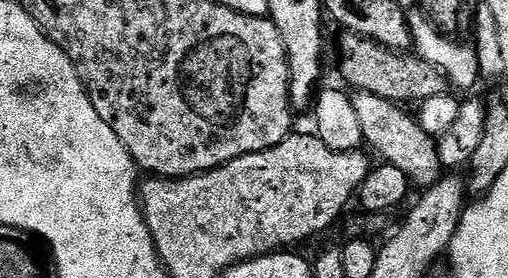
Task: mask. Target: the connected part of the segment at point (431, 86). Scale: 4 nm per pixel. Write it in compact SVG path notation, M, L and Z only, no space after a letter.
M346 31L341 35L343 37L338 41L338 57L342 60L342 77L351 90L380 95L380 99L395 103L421 103L436 95L451 92L452 87L435 62L424 61L410 51L389 49L372 39L361 37L358 33Z

